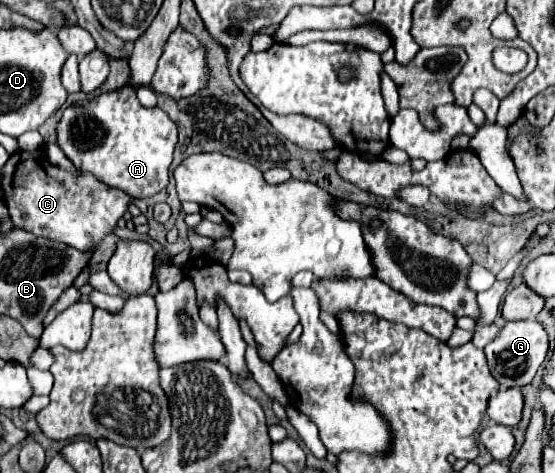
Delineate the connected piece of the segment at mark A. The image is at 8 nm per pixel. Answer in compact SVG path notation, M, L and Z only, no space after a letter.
M130 87L104 93L80 105L70 105L58 123L58 145L62 147L66 157L78 169L92 171L100 181L108 183L110 187L120 187L134 199L152 197L168 185L168 167L172 163L172 153L176 149L176 143L178 143L178 133L172 119L160 107L154 109L142 107L138 103L136 91L132 91Z

